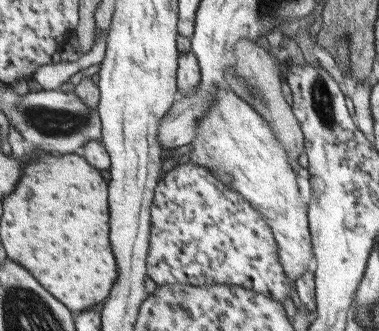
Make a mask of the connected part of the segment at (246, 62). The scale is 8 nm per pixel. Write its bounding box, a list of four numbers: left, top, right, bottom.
[224,38,305,173]

